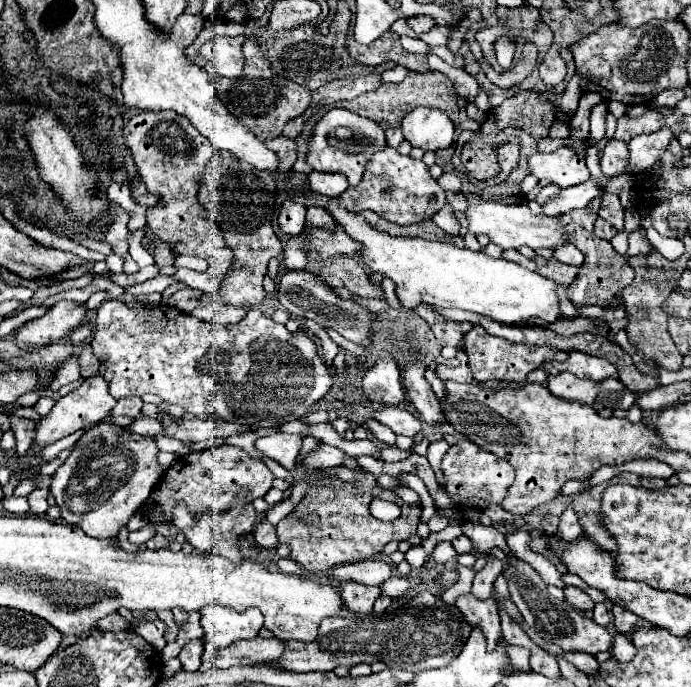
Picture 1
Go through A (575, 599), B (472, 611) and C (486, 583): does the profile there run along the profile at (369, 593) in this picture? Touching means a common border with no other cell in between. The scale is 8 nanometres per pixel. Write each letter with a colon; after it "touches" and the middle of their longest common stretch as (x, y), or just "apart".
A: apart
B: apart
C: apart

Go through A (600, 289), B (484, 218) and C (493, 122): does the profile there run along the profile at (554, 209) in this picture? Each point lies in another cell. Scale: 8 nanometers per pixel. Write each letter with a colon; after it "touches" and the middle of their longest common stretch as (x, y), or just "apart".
A: touches (572, 210)
B: touches (550, 216)
C: apart

